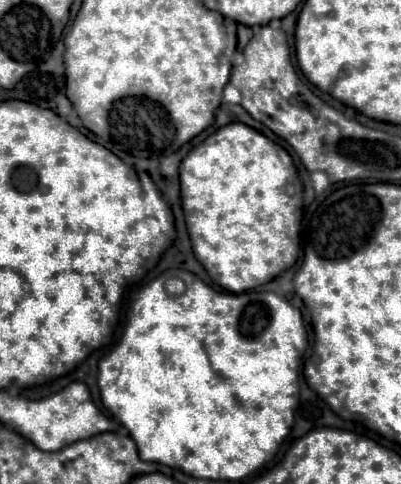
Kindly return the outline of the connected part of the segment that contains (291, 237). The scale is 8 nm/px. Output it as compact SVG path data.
M229 123L191 149L181 163L179 179L181 205L193 253L219 287L229 293L243 293L269 283L297 261L301 239L307 231L301 227L303 185L289 154L271 139L245 123Z

